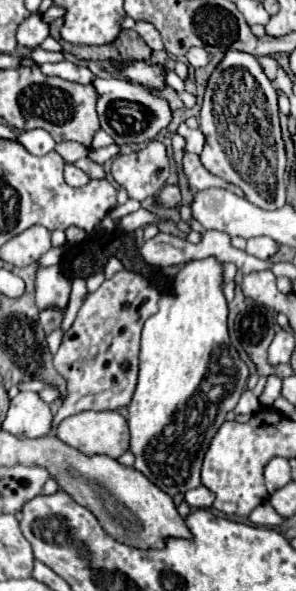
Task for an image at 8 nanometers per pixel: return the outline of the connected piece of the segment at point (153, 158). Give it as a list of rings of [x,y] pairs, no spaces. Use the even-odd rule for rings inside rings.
[[[152,140],[132,154],[118,154],[112,160],[114,180],[128,190],[130,198],[140,202],[156,194],[166,184],[168,174],[170,160],[160,140]]]

